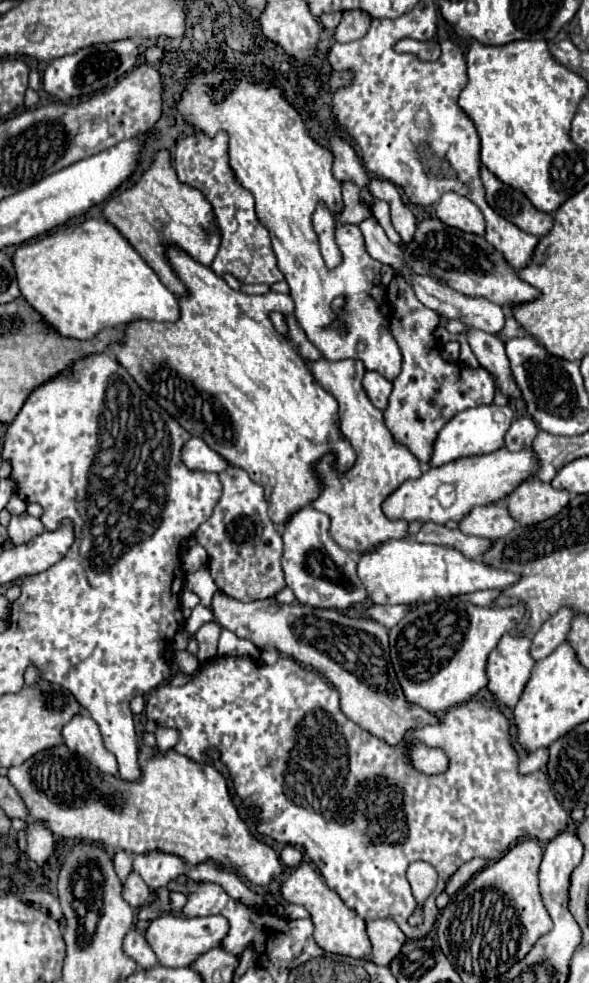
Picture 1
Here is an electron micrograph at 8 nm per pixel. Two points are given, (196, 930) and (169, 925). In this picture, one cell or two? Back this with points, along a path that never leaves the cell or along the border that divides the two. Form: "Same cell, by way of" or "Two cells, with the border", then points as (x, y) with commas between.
Same cell, by way of (183, 927)

